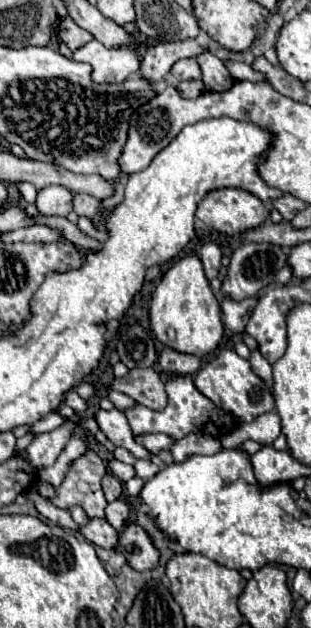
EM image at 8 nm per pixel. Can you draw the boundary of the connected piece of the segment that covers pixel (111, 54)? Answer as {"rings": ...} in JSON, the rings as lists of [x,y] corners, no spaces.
{"rings":[[[99,40],[87,42],[73,54],[73,60],[87,62],[93,66],[95,82],[123,82],[127,76],[139,72],[139,56],[137,42],[131,40],[129,46],[105,48]]]}

